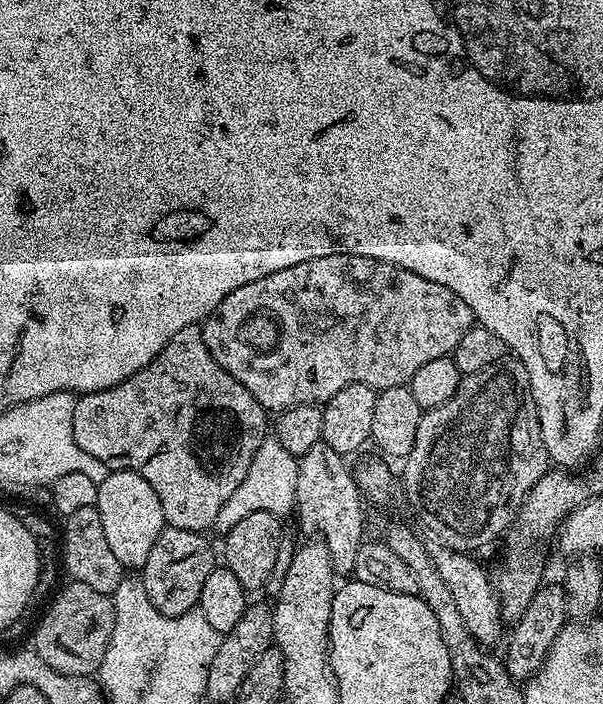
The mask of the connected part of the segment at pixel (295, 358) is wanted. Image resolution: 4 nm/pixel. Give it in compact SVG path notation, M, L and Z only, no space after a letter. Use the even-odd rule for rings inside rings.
M330 254L326 258L310 258L310 262L298 262L298 266L290 266L286 270L266 274L266 278L258 278L254 282L246 282L246 286L238 286L238 290L230 290L230 294L226 294L226 298L222 298L222 302L218 302L216 309L202 321L200 333L206 342L206 350L210 350L210 354L214 354L214 362L218 362L218 366L222 366L222 370L226 370L226 374L230 374L235 380L242 382L242 386L246 386L246 390L250 390L250 394L254 394L254 398L265 410L272 414L279 414L288 408L303 404L323 406L330 398L334 398L334 394L338 394L338 390L346 390L346 386L351 384L365 384L377 390L393 388L399 384L407 385L414 370L426 366L426 362L430 362L434 358L451 356L453 350L458 346L458 342L462 342L462 334L466 334L466 330L470 330L473 326L474 321L470 306L466 306L466 302L462 302L462 298L458 298L458 294L454 294L454 290L446 290L446 286L442 286L438 282L430 282L430 278L422 278L418 274L414 274L410 270L402 270L390 262L355 256L354 254ZM264 313L267 313L279 325L279 340L273 350L261 354L251 348L244 339L241 339L241 327L253 316Z

